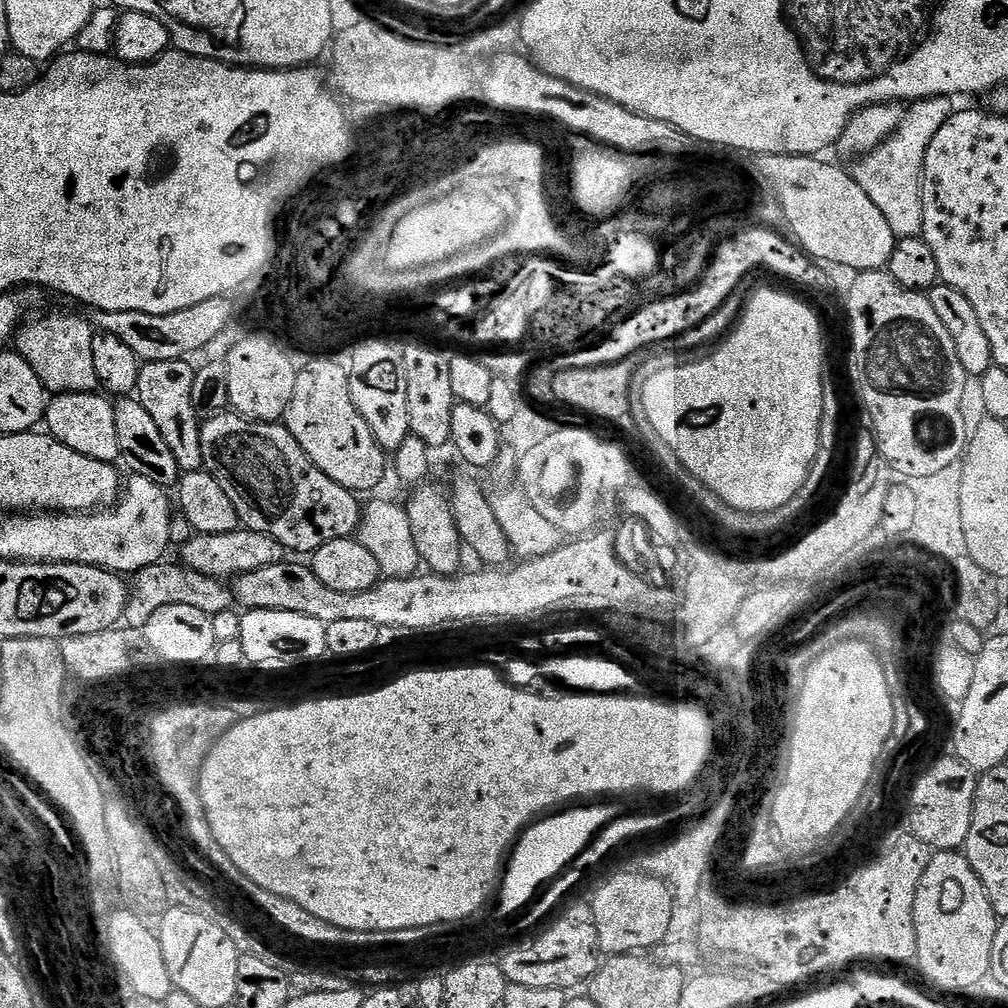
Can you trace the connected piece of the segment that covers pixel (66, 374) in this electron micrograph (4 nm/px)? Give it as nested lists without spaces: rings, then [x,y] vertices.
[[[52,312],[49,316],[29,319],[14,337],[15,351],[34,366],[44,391],[62,394],[86,394],[101,387],[97,367],[94,366],[94,324],[72,312]]]

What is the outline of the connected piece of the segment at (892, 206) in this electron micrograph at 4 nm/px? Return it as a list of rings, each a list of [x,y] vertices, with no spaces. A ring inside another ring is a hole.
[[[933,98],[913,103],[907,109],[904,120],[888,140],[855,161],[851,169],[852,176],[858,186],[866,190],[867,197],[882,210],[886,222],[896,237],[901,240],[911,236],[920,236],[922,226],[922,190],[920,183],[924,181],[924,159],[926,150],[930,150],[930,142],[934,142],[934,134],[942,126],[946,126],[954,111],[953,101],[948,98]]]

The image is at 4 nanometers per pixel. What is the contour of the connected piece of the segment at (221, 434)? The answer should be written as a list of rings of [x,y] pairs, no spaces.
[[[225,410],[217,416],[207,417],[200,425],[202,438],[203,471],[209,472],[218,485],[222,486],[237,511],[239,523],[258,534],[273,536],[289,553],[317,552],[326,542],[346,540],[355,537],[360,530],[362,504],[359,504],[357,493],[346,490],[334,482],[334,478],[326,478],[314,462],[298,444],[298,438],[290,434],[283,422],[267,424],[257,420],[247,420],[237,412]]]

